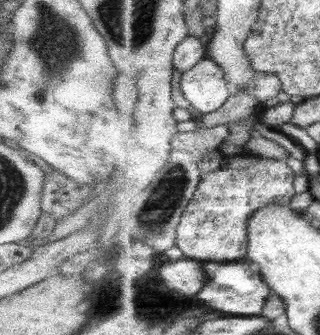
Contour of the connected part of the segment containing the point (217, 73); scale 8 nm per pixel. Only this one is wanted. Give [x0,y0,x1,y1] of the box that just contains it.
[181,58,231,115]

